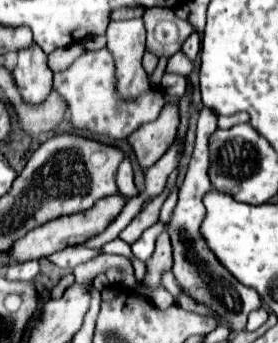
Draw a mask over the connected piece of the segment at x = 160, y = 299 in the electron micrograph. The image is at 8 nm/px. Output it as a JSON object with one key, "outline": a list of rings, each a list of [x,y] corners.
{"outline":[[[159,285],[153,292],[151,293],[151,301],[157,305],[157,307],[161,307],[161,309],[167,309],[171,303],[173,303],[173,295],[163,287],[163,285]]]}

